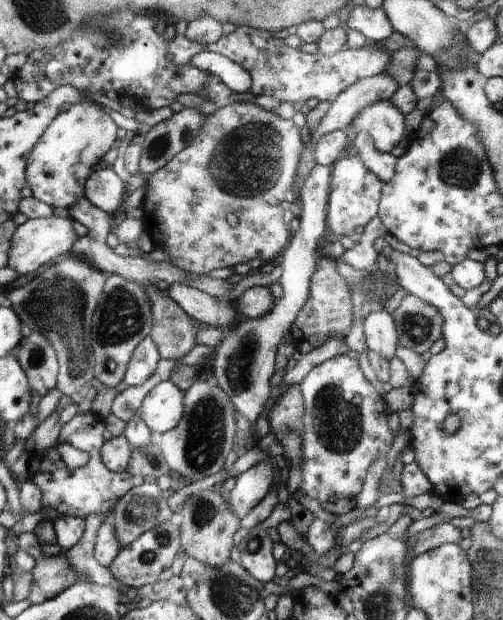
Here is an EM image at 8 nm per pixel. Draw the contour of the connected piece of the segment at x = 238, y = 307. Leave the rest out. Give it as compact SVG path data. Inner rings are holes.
M253 286L231 304L234 311L239 311L250 319L256 319L272 311L275 299L268 286Z

